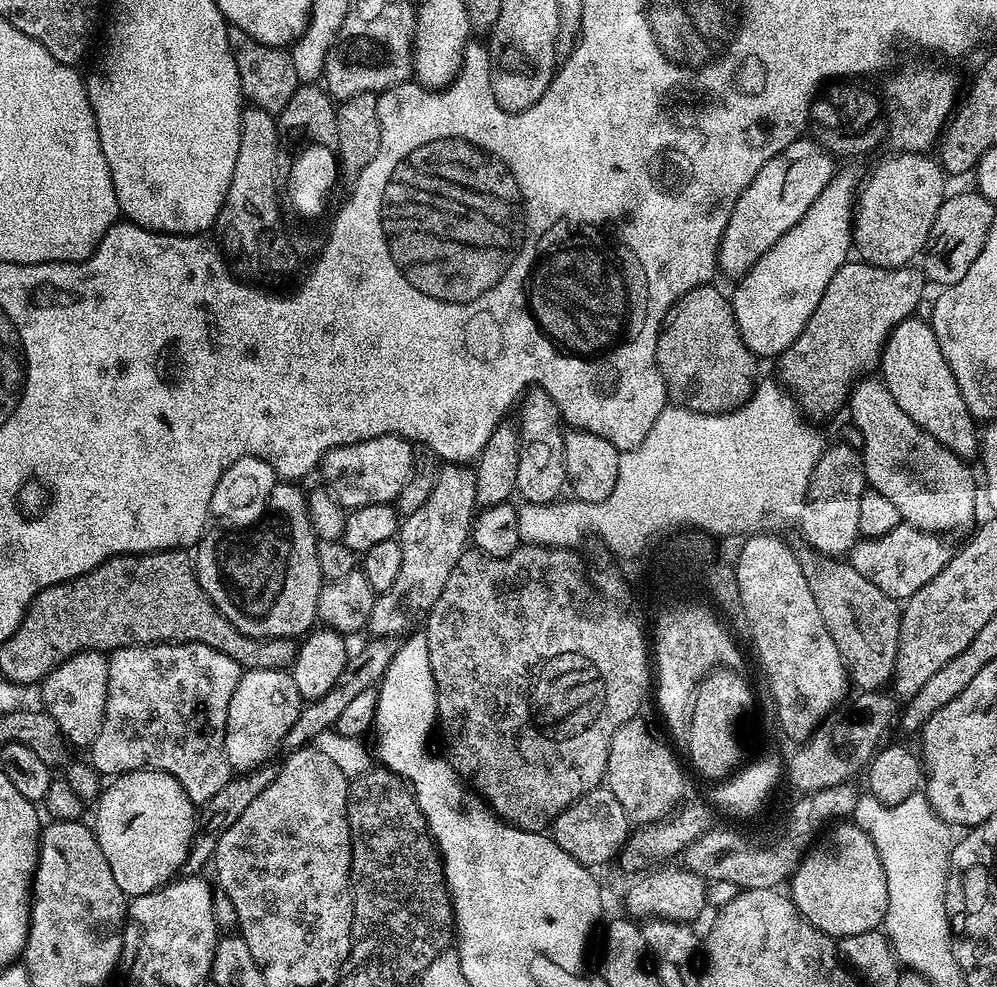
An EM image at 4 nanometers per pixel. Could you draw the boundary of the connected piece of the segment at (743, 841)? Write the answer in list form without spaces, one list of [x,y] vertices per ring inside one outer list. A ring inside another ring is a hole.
[[[849,782],[801,795],[800,801],[788,812],[784,832],[774,833],[769,840],[751,840],[750,837],[743,836],[740,832],[731,832],[728,828],[721,831],[719,828],[713,828],[683,849],[683,863],[694,874],[703,876],[705,881],[721,880],[724,884],[733,884],[733,889],[736,890],[779,889],[780,883],[783,880],[785,883],[795,872],[805,852],[813,847],[817,839],[816,831],[823,824],[831,825],[833,822],[840,822],[851,817],[861,795],[854,785],[855,783]]]

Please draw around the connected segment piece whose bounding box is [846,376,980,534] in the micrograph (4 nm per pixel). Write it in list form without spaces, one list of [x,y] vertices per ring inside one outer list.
[[[868,376],[853,385],[849,393],[847,409],[860,431],[862,438],[861,456],[864,464],[865,481],[880,494],[885,495],[900,514],[901,521],[922,529],[923,532],[952,534],[966,529],[976,516],[976,506],[980,499],[980,486],[972,474],[969,464],[948,447],[943,446],[932,434],[922,430],[916,422],[895,402],[894,396],[881,379]]]

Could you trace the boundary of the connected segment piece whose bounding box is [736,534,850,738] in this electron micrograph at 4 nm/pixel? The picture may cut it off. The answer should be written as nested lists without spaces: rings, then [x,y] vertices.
[[[752,534],[747,537],[742,554],[737,560],[736,572],[738,591],[742,606],[748,619],[750,641],[756,647],[756,656],[760,659],[760,668],[768,679],[768,688],[772,691],[771,702],[780,719],[779,727],[784,728],[788,736],[808,738],[841,703],[840,699],[850,689],[848,671],[844,669],[844,660],[830,636],[822,617],[818,614],[817,603],[810,594],[808,582],[799,565],[797,553],[776,534]]]

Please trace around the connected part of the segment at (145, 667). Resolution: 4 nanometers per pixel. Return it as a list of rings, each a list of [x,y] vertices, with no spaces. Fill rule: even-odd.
[[[135,644],[116,649],[108,656],[106,710],[102,726],[90,746],[90,753],[92,752],[90,763],[104,778],[115,778],[123,776],[126,772],[143,772],[145,770],[165,772],[179,782],[182,790],[186,790],[186,794],[192,799],[193,804],[197,806],[205,804],[210,798],[214,798],[214,794],[218,794],[218,790],[222,790],[222,786],[226,786],[226,782],[231,780],[234,775],[234,769],[230,766],[224,749],[224,727],[230,710],[230,698],[234,698],[234,690],[238,686],[241,675],[242,670],[238,666],[238,662],[234,662],[234,658],[226,658],[226,654],[201,644]]]

